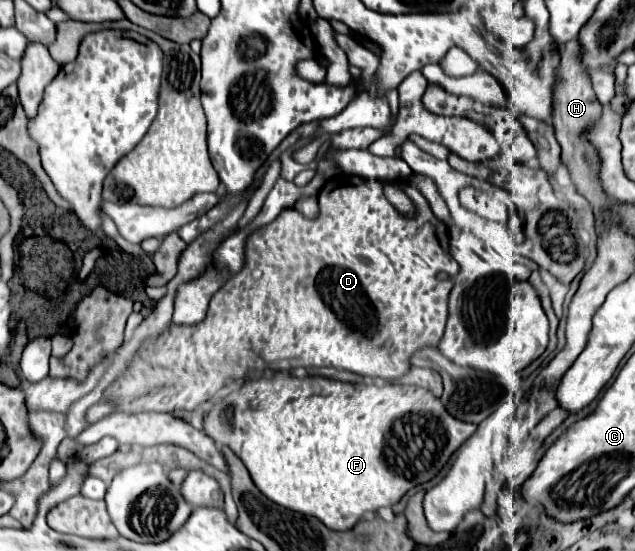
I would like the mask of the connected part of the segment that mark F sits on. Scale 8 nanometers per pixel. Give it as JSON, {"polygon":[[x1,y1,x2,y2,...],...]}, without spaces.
{"polygon":[[274,372,272,378,260,376,254,380,246,380,240,390,236,390,234,394,228,394,220,400,216,400,210,410,204,414,204,434,208,434,216,444,226,444,230,446,230,450,244,462,244,466,248,468,254,484,258,486,258,490,270,498,272,502,294,510,294,512,302,512,306,516,316,516,320,518,328,528,332,530,350,530,358,518,362,518,362,514,366,512,376,512,382,506,390,506,396,504,410,488,424,484,428,480,432,480,440,468,448,462,448,458,452,456,452,452,466,442,472,434,476,432,474,424,468,422,460,422,456,418,452,418,442,402,432,396,428,390,418,388,418,386,406,386,406,384,384,384,384,386,374,386,374,384,350,384,350,382,340,382,340,380,330,380,324,376,306,376,306,378,296,378,290,372]]}

